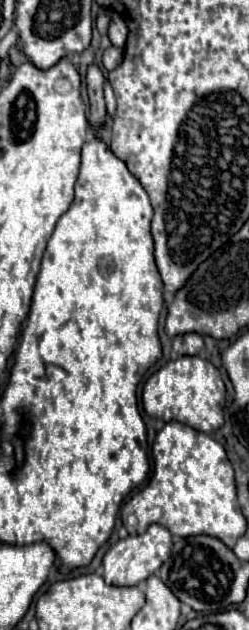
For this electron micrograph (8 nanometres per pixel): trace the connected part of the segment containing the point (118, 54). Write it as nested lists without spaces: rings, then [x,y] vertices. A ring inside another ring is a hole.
[[[108,47],[108,49],[104,51],[104,67],[106,67],[108,71],[116,69],[116,67],[122,63],[122,59],[124,59],[124,51],[118,49],[118,47]]]

